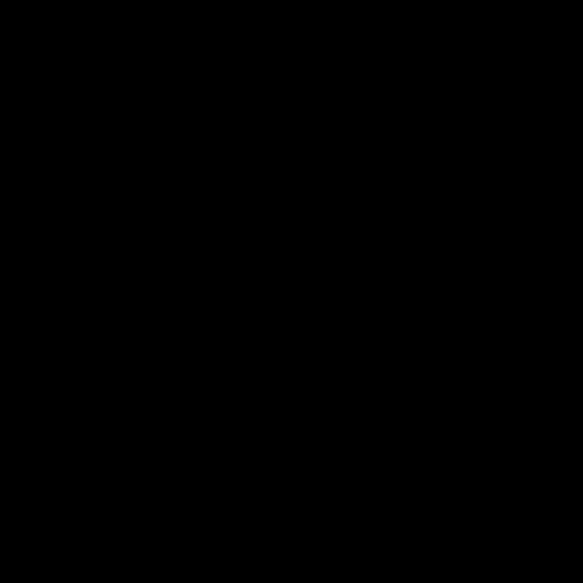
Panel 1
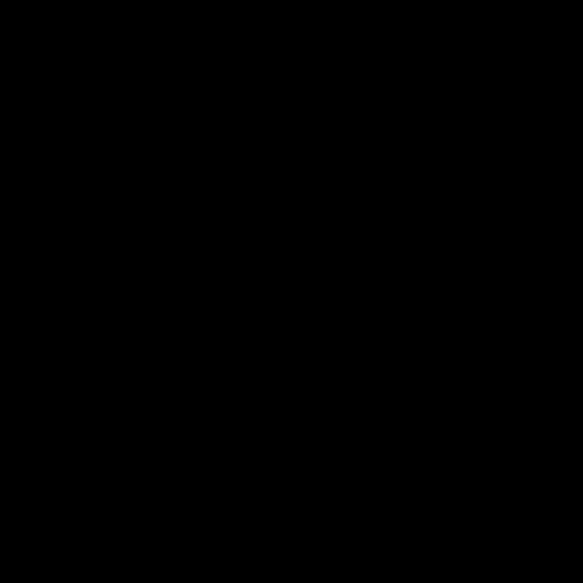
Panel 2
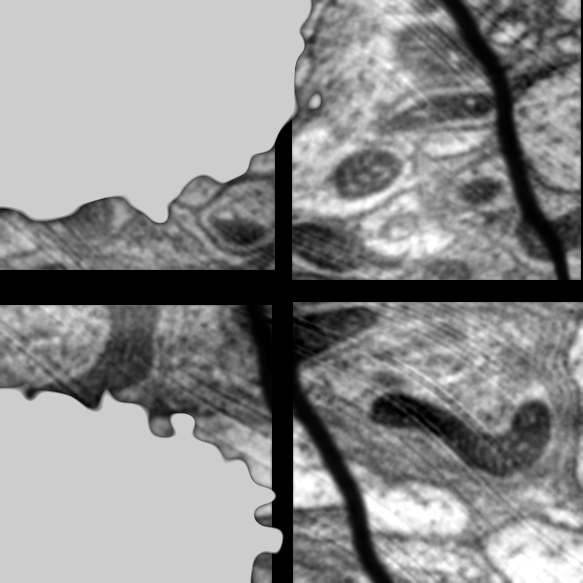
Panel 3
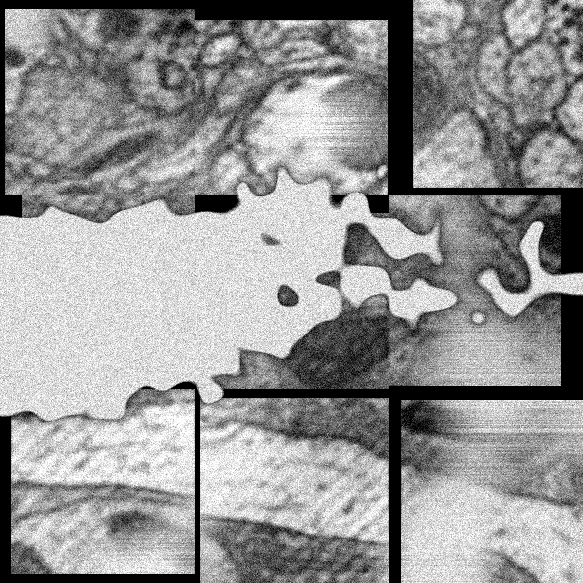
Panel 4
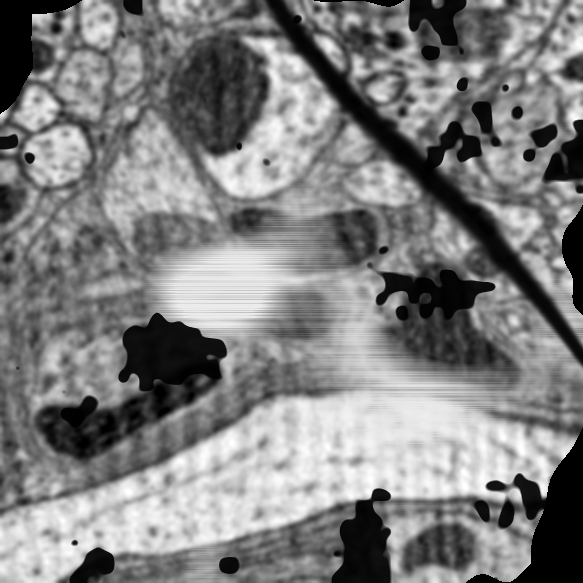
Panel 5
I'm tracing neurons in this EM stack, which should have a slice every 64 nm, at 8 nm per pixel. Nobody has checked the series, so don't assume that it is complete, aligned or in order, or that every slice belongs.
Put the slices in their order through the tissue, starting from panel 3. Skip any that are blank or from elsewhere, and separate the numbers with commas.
3, 4, 5

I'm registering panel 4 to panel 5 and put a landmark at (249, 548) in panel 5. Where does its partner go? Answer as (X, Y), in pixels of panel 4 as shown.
(349, 551)

